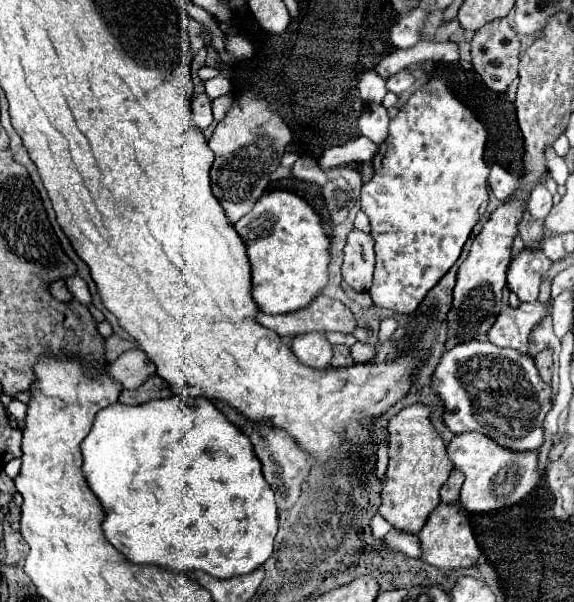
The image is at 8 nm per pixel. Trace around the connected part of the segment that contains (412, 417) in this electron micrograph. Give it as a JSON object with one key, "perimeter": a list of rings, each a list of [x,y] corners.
{"perimeter":[[[416,403],[404,407],[388,421],[390,463],[382,479],[382,505],[378,513],[396,529],[418,533],[440,503],[440,487],[446,483],[452,461],[446,455],[446,443],[432,425],[432,409]]]}

